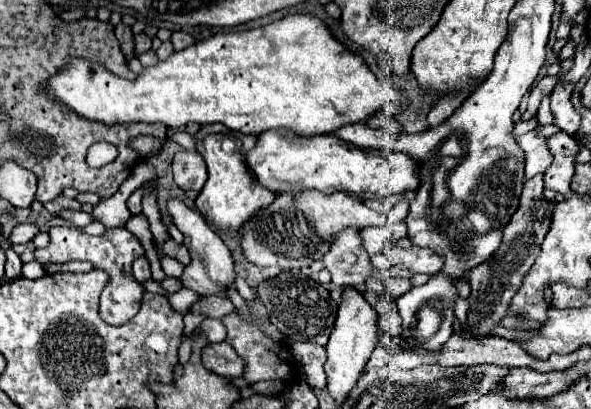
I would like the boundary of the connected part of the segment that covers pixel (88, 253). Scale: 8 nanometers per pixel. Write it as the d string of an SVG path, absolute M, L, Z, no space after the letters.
M52 227L48 247L36 249L38 263L90 261L96 269L108 273L108 283L100 295L100 317L110 325L128 323L140 309L144 287L132 277L132 263L142 255L144 255L142 243L124 227L106 229L102 235L88 235L78 227Z

